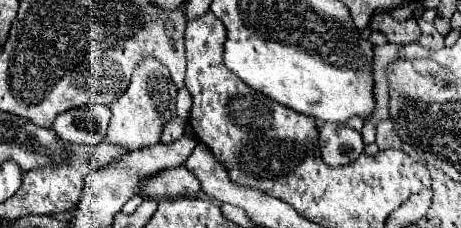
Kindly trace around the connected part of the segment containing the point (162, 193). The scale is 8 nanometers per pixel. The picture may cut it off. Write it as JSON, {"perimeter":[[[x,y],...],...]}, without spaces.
{"perimeter":[[[179,165],[177,169],[165,169],[147,177],[141,185],[141,197],[195,197],[199,193],[199,181]]]}

